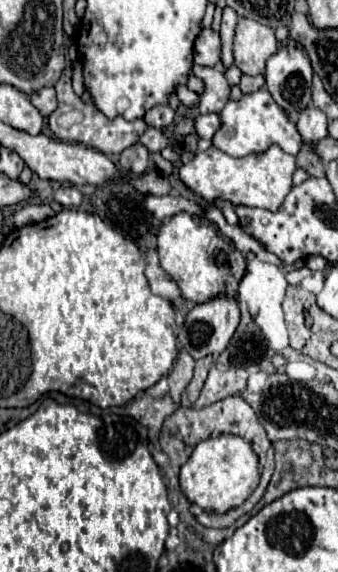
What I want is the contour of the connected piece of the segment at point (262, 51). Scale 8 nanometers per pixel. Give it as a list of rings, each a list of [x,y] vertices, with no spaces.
[[[241,18],[235,30],[235,66],[249,76],[257,76],[265,72],[265,62],[269,56],[277,52],[277,38],[275,32],[249,18]]]

